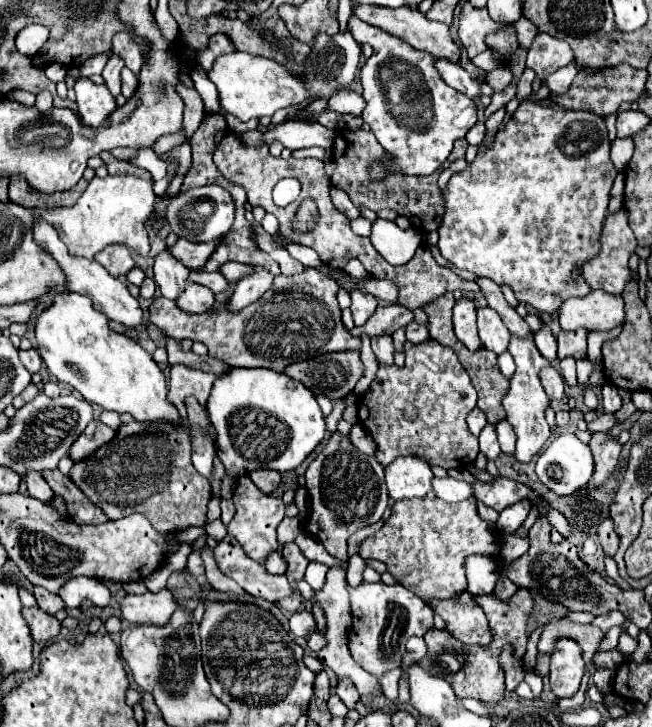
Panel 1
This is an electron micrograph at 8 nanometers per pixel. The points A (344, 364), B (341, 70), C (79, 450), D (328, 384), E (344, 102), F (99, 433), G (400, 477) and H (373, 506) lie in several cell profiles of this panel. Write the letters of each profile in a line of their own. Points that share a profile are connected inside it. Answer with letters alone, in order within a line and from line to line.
A D
B
C F
E
G
H

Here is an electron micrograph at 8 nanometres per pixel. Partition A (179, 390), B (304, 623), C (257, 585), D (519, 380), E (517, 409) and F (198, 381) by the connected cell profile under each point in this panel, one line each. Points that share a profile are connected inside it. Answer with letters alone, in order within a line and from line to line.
A F
B
C
D E

